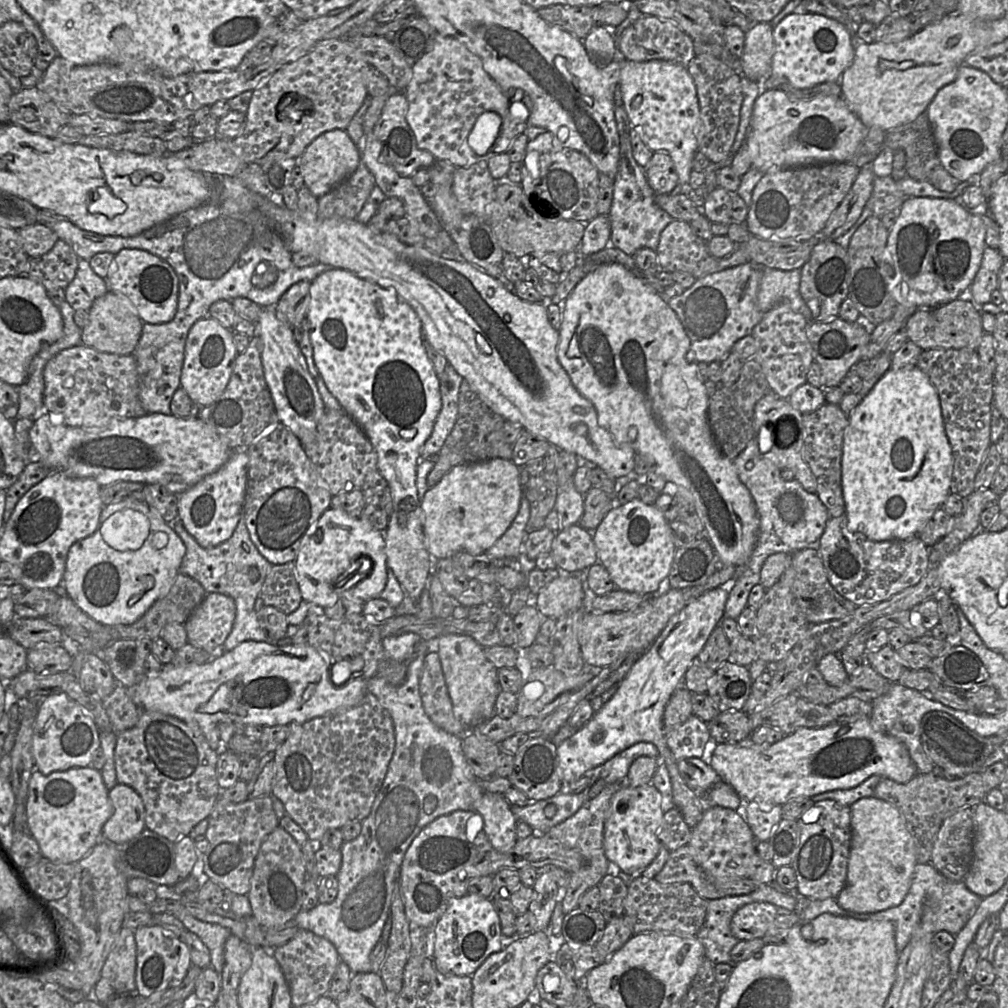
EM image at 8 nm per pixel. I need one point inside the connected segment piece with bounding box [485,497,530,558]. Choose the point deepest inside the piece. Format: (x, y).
(509, 545)

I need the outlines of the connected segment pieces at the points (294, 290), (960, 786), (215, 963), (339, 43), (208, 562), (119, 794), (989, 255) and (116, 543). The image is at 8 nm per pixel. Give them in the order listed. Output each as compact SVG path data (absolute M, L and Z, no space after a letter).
M299 281L293 284L275 305L279 320L294 327L306 319L310 304L310 281Z
M933 773L917 774L906 784L882 779L874 790L874 798L893 805L902 814L914 841L917 864L930 863L937 834L946 818L963 808L976 807L985 801L985 797L982 773L972 773L954 780Z
M179 901L168 903L168 910L165 913L178 918L187 930L193 932L201 939L210 952L210 967L221 974L225 961L225 942L232 934L230 930L220 924L204 922L195 918Z
M329 39L318 43L306 55L290 62L261 81L252 91L245 112L245 123L240 135L233 143L242 151L245 164L262 164L268 158L292 157L299 159L306 147L319 135L334 129L346 130L364 100L368 96L364 83L366 68L370 66L362 54L347 39Z
M242 516L232 536L221 544L204 548L187 532L184 526L176 520L169 523L183 541L186 553L180 565L179 573L188 575L198 581L207 593L222 593L232 597L236 604L236 617L230 634L222 645L222 653L230 651L245 641L268 642L275 644L275 639L265 635L257 620L254 608L260 595L264 580L272 564L258 551L252 542L245 518Z
M117 784L109 793L113 813L102 828L102 835L115 844L133 839L145 829L145 807L130 786Z
M985 247L980 268L969 289L969 300L977 306L991 301L991 294L999 286L999 273L1004 257L998 249Z
M125 498L118 504L119 511L111 515L102 525L104 541L118 551L139 549L149 535L149 520L141 511L144 502Z

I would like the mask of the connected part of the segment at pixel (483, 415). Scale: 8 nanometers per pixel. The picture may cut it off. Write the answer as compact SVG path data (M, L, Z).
M465 379L462 380L458 398L456 423L436 456L433 469L427 477L428 487L435 486L453 467L478 463L494 458L512 460L513 445L505 441L505 419L492 410Z

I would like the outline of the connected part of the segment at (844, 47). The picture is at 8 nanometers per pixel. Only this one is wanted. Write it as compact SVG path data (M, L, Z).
M791 13L773 28L772 74L765 82L768 89L790 84L799 89L824 82L837 82L854 60L852 35L837 20L816 13Z

